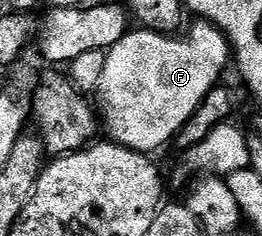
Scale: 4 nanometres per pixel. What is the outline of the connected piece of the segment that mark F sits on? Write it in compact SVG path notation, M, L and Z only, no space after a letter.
M207 21L190 27L188 35L179 37L132 29L106 53L98 111L111 142L145 153L169 146L200 102L223 80L224 70L230 67L228 39Z

